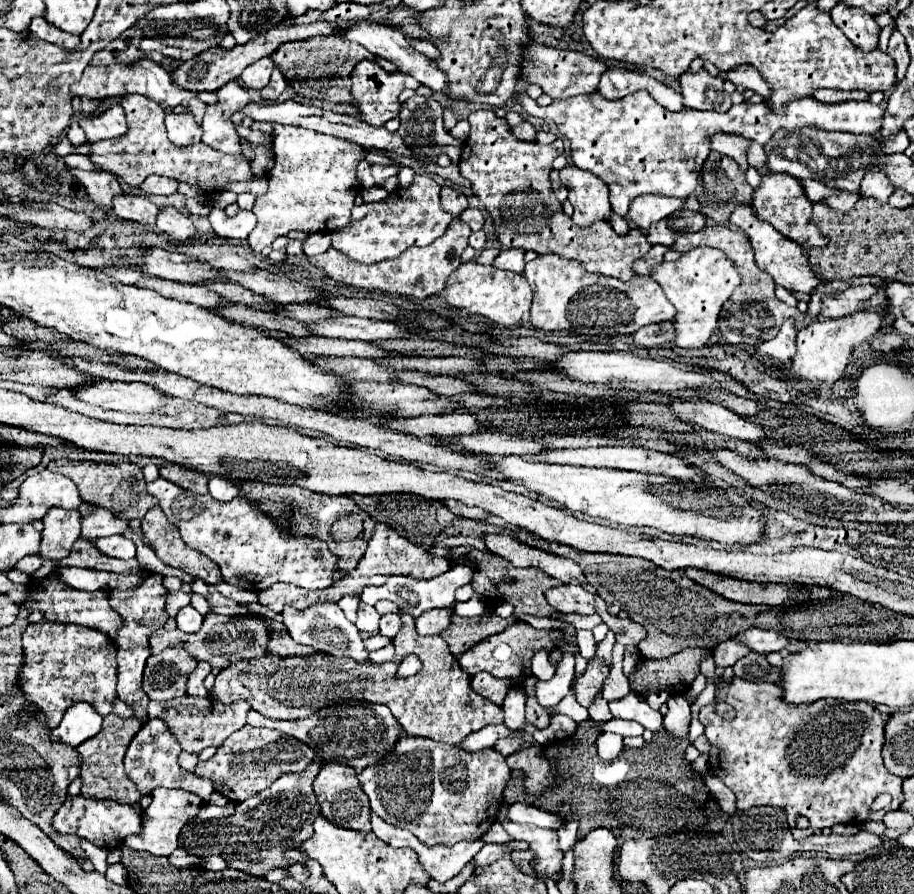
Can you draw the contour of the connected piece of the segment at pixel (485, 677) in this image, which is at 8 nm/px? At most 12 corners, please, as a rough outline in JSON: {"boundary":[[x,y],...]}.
{"boundary":[[488,672],[472,676],[480,696],[502,704],[512,680]]}

